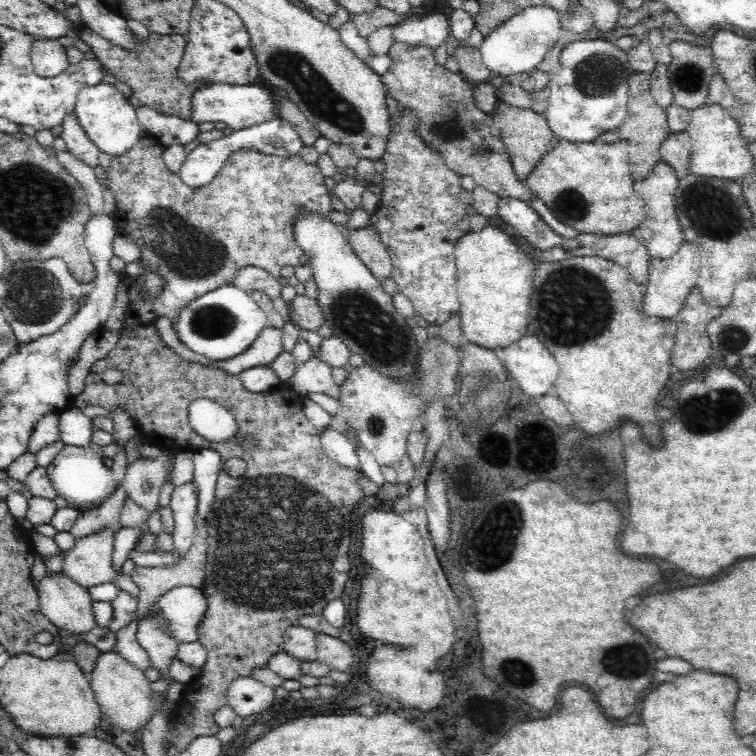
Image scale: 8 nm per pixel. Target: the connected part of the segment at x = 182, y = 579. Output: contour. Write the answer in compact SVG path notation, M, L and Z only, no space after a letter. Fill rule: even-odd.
M207 519L195 520L195 530L193 532L193 543L188 552L185 554L185 559L179 562L179 565L169 566L168 568L156 568L149 570L142 570L138 568L135 572L132 572L131 578L139 585L140 594L138 596L139 605L137 618L140 618L150 606L156 604L159 596L162 596L164 592L172 590L176 587L194 587L202 589L205 580L205 564L207 561Z

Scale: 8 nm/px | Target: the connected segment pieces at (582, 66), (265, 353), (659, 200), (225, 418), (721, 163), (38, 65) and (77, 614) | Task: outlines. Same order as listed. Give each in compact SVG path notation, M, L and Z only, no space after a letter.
M600 35L562 46L559 67L547 84L550 95L544 112L556 138L574 143L592 142L600 134L620 126L627 115L631 73L627 51Z
M266 325L244 354L232 360L218 362L218 369L228 374L238 375L248 368L268 366L278 354L283 352L282 335L281 329Z
M660 161L654 165L654 170L650 176L635 182L633 189L635 193L643 200L646 209L646 220L639 227L632 230L636 241L647 248L651 258L666 259L670 258L685 242L680 227L678 217L675 214L675 192L679 183L680 174L672 168L670 164Z
M197 398L188 407L190 426L210 442L228 442L238 436L232 413L207 398Z
M708 102L690 113L685 132L690 137L689 166L692 173L712 178L740 181L753 170L753 158L747 149L747 141L741 135L739 123L719 104Z
M38 38L30 44L30 60L38 76L54 78L70 65L66 48L57 39Z
M62 570L58 572L46 572L38 580L37 593L39 594L39 608L42 614L48 618L54 626L57 626L66 634L84 634L90 632L96 621L93 613L93 600L90 593L71 578L68 578Z

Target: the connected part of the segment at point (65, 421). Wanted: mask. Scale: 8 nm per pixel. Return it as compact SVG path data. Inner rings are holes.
M74 406L62 411L60 417L61 441L68 446L88 447L93 435L93 422Z

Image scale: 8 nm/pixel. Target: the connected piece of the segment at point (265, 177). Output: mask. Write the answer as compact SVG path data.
M144 135L130 150L113 156L107 168L109 190L116 199L112 214L114 223L119 233L134 240L140 250L145 272L161 276L163 288L156 295L150 295L146 286L140 286L122 273L116 288L116 299L104 324L106 331L120 334L132 332L139 326L155 323L162 316L176 326L184 307L216 288L231 285L236 272L245 267L263 268L278 280L285 266L298 268L308 265L308 258L293 238L293 223L299 214L298 208L320 217L328 217L333 209L323 181L325 176L317 164L308 164L299 154L282 158L242 148L228 156L220 172L206 186L190 188L182 183L177 173L169 169L163 158L165 150L164 145L160 146L151 141L149 135Z

